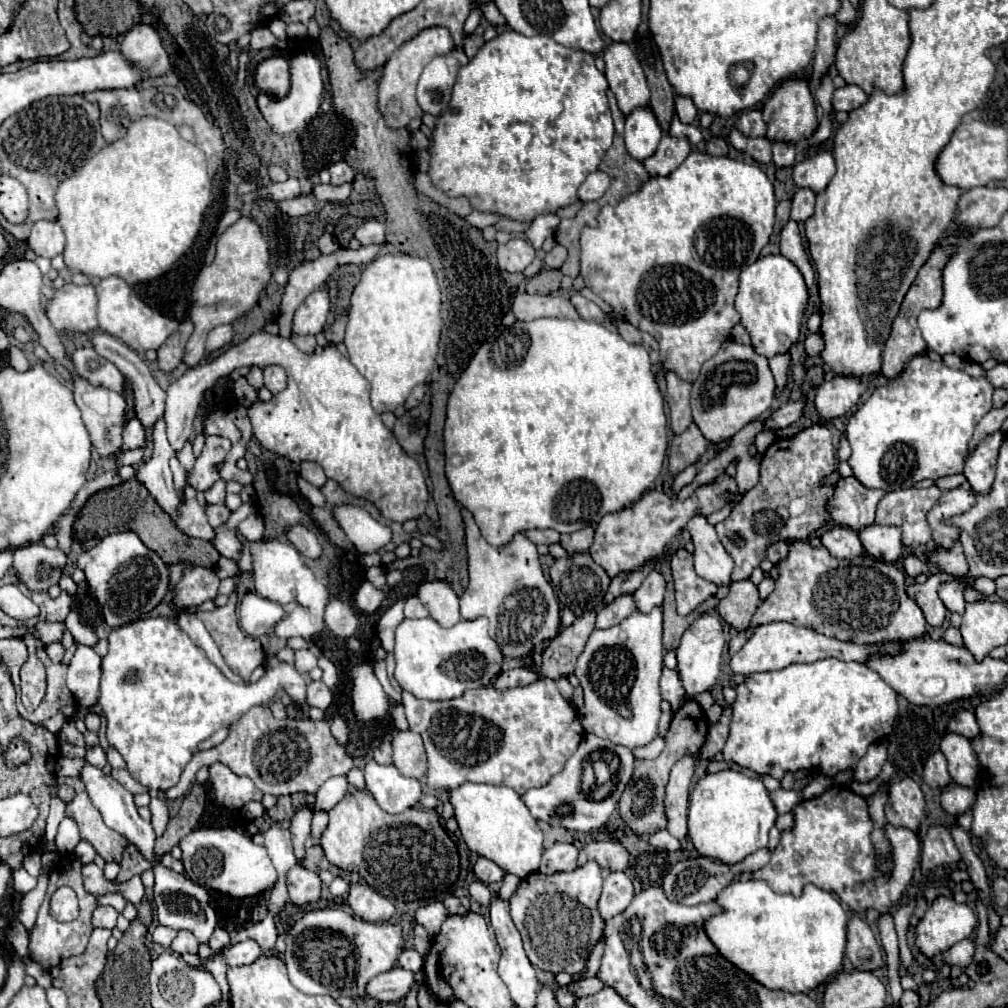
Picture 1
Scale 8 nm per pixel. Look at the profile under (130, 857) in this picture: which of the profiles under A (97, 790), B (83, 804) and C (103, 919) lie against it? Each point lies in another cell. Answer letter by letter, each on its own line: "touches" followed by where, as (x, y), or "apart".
A: touches (140, 851)
B: touches (123, 852)
C: apart

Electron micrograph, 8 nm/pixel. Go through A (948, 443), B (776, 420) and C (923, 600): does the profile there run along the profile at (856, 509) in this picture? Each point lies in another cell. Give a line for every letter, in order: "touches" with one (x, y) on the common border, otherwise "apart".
A: touches (868, 487)
B: apart
C: apart

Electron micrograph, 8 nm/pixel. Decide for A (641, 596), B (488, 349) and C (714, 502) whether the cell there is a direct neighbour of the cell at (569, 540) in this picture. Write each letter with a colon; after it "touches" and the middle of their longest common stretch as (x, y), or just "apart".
A: apart
B: touches (579, 529)
C: touches (592, 540)

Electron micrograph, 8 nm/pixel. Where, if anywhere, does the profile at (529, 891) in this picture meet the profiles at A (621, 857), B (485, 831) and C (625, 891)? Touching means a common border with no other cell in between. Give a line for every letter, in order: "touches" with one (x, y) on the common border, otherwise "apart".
A: touches (588, 861)
B: touches (529, 874)
C: touches (597, 902)

